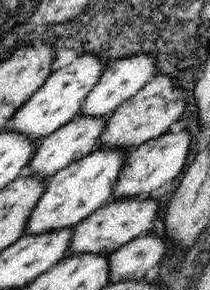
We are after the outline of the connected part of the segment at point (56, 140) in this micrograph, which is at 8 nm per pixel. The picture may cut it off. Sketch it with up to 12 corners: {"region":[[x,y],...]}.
{"region":[[81,115],[41,139],[23,173],[51,178],[99,147],[105,115]]}

